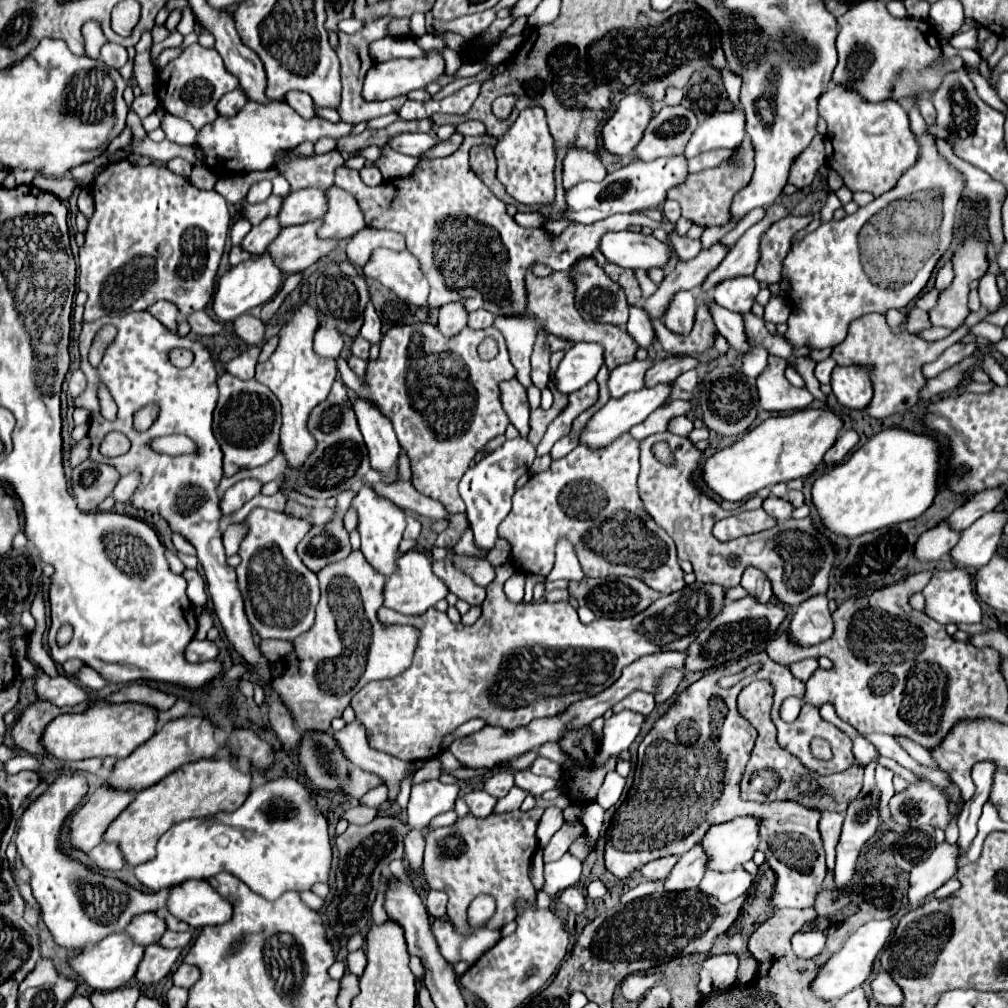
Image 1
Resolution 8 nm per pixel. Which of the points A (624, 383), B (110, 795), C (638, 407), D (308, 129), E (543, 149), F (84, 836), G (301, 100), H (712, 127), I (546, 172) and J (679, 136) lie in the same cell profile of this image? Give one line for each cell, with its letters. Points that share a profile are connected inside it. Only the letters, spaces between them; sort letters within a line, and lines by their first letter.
A
B F
C
D
E I
G
H
J

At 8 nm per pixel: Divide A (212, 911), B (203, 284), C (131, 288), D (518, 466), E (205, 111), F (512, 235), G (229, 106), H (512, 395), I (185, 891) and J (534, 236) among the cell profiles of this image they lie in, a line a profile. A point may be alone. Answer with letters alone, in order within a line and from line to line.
A I
B C
D
E
F J
G
H

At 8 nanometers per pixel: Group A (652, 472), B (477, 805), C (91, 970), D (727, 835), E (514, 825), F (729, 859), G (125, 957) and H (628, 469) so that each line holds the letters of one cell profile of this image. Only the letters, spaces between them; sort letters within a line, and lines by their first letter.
A
B
C G
D F
E
H

